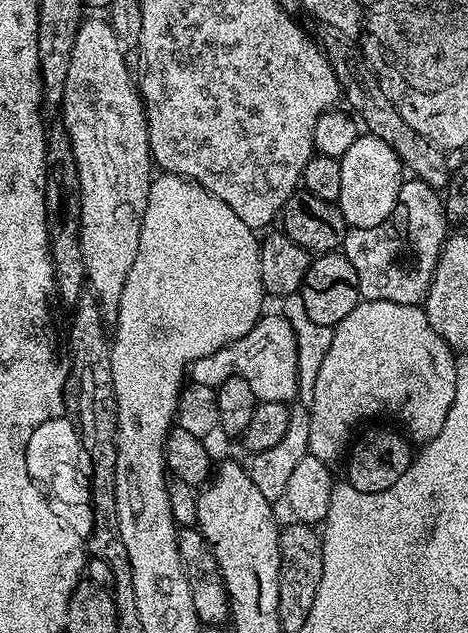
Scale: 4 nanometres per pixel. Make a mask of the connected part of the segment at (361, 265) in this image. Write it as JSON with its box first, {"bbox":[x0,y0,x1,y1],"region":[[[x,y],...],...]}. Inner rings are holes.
{"bbox":[343,177,447,306],"region":[[[415,177],[402,181],[397,207],[393,209],[387,220],[383,220],[383,224],[375,228],[351,228],[345,234],[343,253],[351,268],[355,268],[355,276],[359,276],[362,299],[371,302],[387,300],[395,304],[421,306],[429,294],[431,280],[437,271],[437,261],[441,258],[441,249],[445,247],[447,237],[445,226],[447,227],[447,219],[442,195]]]}

